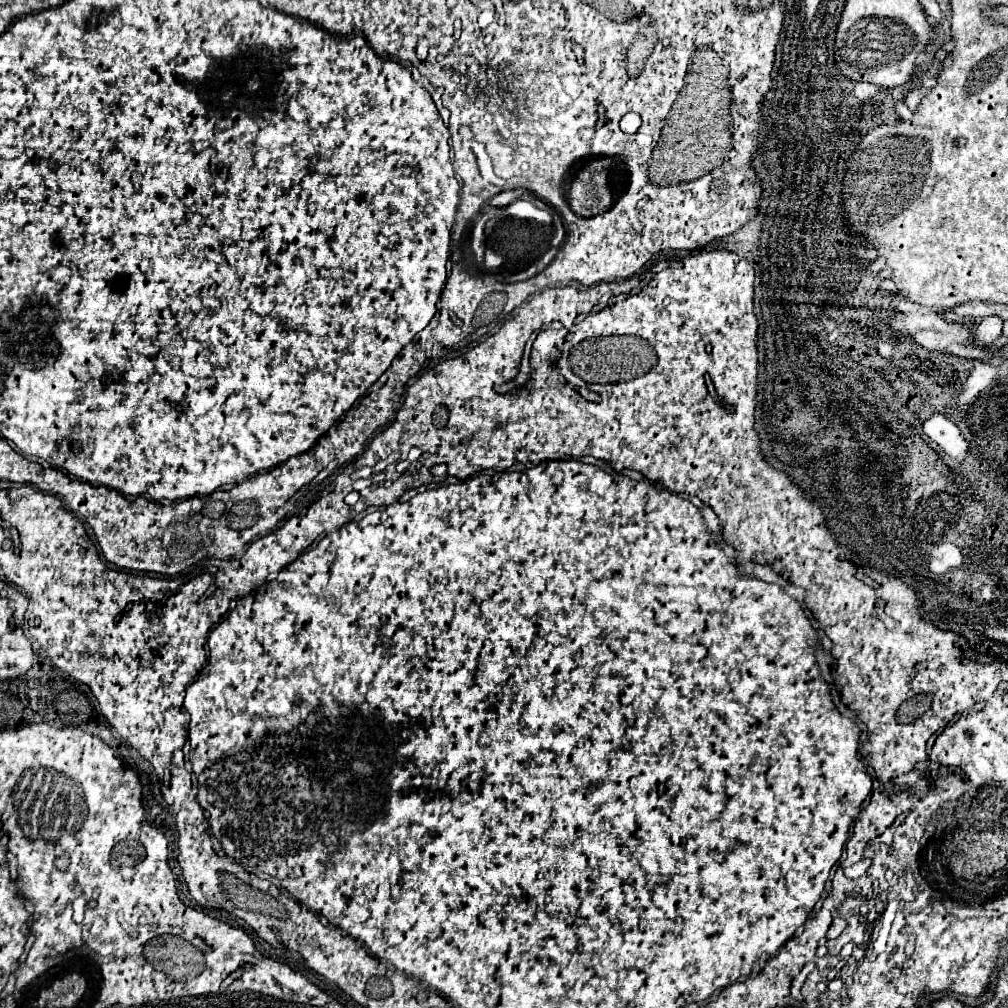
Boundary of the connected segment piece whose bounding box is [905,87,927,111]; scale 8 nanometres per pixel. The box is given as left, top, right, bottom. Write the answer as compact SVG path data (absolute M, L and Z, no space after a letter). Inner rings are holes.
M920 87L920 89L912 89L905 98L905 104L908 105L910 110L915 111L926 93L927 91L924 87Z

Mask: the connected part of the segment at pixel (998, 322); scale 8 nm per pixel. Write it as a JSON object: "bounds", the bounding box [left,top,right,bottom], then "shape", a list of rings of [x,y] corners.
{"bounds":[974,317,1002,347],"shape":[[[986,317],[980,321],[980,325],[974,331],[976,345],[990,347],[1002,333],[1002,319],[1000,317]]]}

